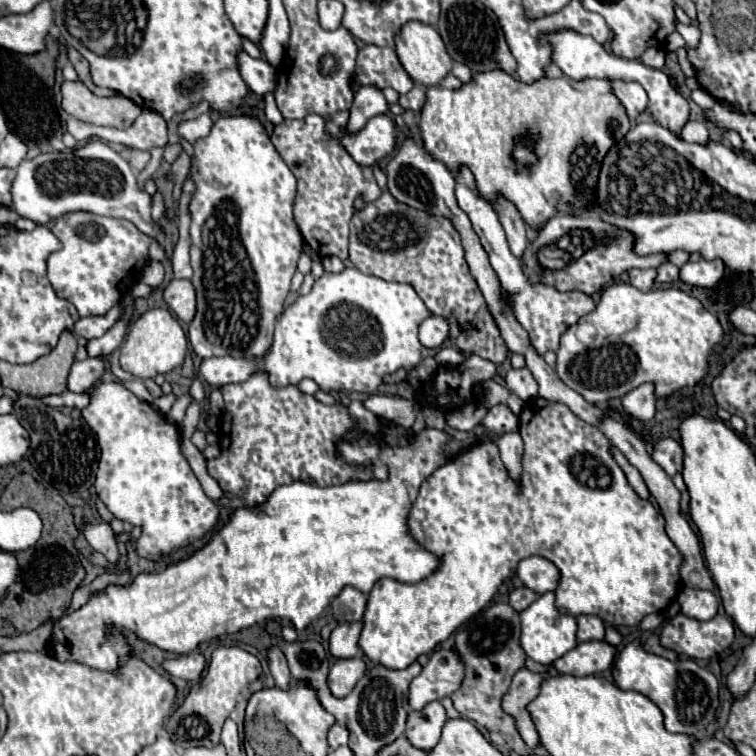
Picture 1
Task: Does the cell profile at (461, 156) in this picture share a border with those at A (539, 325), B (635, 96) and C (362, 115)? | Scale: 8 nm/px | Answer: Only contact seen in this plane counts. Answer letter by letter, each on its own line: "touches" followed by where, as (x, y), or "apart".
A: touches (475, 180)
B: touches (620, 102)
C: apart

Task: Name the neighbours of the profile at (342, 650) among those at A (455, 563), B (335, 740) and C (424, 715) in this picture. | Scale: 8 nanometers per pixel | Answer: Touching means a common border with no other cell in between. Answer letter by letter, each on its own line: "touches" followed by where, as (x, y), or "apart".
A: touches (359, 638)
B: apart
C: apart

